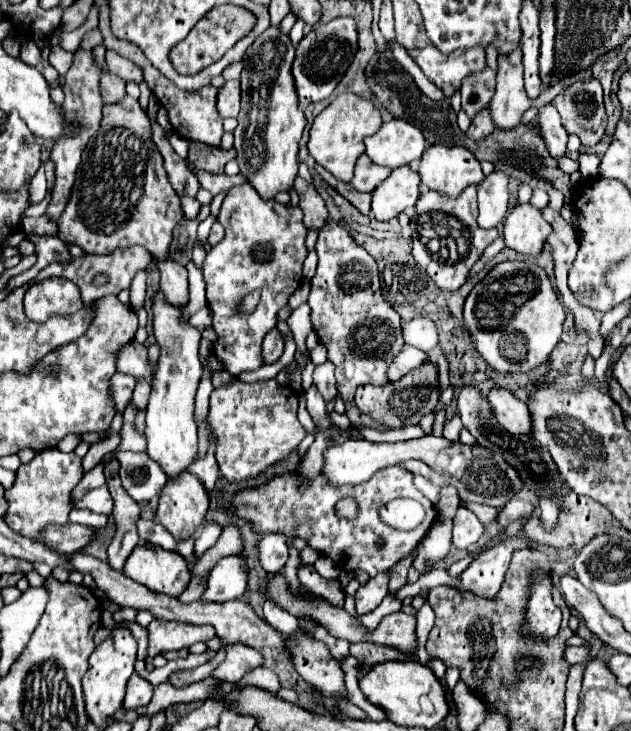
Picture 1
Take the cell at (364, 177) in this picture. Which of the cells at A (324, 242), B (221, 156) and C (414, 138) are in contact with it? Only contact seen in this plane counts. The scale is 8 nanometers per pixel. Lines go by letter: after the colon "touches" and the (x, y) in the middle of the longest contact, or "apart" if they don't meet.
A: apart
B: apart
C: touches (375, 162)

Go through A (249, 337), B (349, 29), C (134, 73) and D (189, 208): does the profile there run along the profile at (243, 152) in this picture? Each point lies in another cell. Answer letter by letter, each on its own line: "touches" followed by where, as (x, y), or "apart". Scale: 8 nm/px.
A: touches (258, 193)
B: touches (294, 79)
C: apart
D: apart

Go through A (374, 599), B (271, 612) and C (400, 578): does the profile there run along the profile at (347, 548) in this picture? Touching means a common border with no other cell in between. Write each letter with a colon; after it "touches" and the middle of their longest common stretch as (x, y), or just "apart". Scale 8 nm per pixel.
A: touches (379, 572)
B: apart
C: touches (404, 556)

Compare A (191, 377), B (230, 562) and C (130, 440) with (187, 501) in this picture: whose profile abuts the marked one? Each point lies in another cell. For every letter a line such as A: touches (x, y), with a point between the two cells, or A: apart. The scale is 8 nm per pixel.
A: touches (177, 473)
B: apart
C: apart

